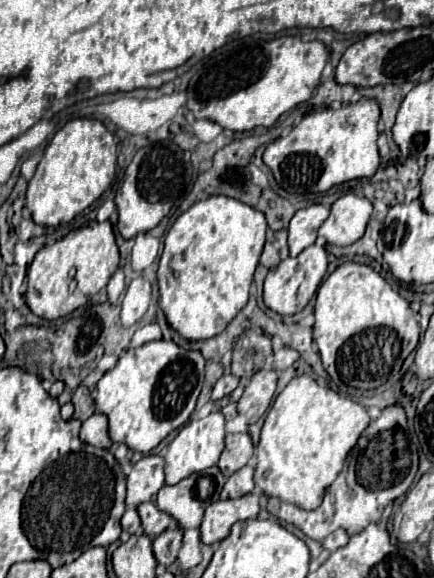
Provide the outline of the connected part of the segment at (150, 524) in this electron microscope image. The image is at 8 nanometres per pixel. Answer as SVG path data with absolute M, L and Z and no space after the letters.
M144 502L144 504L140 504L140 506L138 506L138 514L140 514L140 518L142 518L142 528L144 528L144 532L146 532L148 536L152 536L152 534L158 536L158 534L162 534L164 530L168 530L170 526L174 526L172 518L170 518L166 512L158 510L154 502Z

